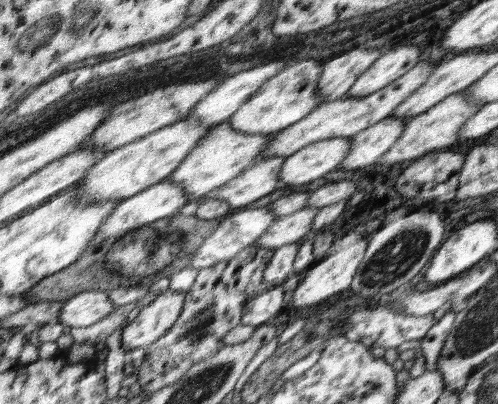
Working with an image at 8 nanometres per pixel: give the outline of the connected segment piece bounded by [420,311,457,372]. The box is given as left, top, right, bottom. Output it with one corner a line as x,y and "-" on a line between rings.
449,311
445,316
435,321
435,324
421,338
420,346
426,361
426,371
435,371
436,362
440,357
440,349
444,346
444,341
447,339
456,318
457,313

